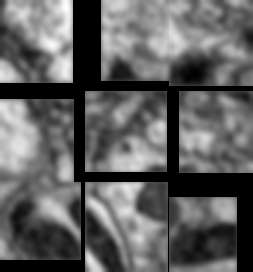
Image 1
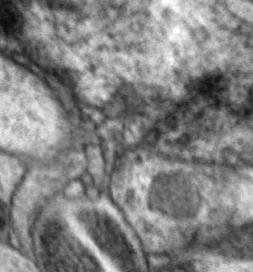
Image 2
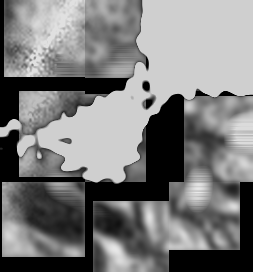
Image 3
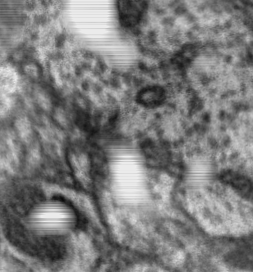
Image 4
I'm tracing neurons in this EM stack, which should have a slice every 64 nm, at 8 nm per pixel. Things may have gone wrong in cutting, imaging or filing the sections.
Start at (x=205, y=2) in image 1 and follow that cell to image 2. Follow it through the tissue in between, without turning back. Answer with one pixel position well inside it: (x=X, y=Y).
(x=228, y=21)

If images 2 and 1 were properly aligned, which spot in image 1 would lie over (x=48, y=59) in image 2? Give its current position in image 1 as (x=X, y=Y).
(x=23, y=44)

